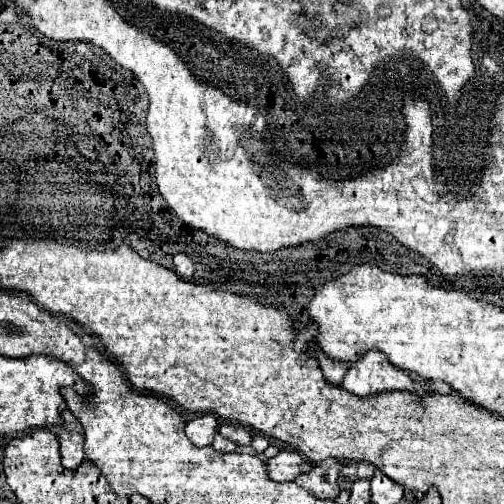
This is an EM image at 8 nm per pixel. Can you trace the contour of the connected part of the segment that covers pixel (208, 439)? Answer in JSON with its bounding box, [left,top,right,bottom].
[186,413,218,447]

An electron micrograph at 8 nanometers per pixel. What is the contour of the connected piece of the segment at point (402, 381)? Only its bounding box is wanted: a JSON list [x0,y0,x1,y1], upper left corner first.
[342,351,414,397]

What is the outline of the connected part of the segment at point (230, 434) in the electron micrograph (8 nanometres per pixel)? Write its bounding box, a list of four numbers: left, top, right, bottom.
[218,424,252,445]

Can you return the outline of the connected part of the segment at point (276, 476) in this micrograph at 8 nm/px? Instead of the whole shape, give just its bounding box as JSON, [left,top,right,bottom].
[266,451,302,483]

